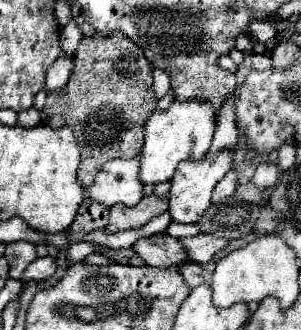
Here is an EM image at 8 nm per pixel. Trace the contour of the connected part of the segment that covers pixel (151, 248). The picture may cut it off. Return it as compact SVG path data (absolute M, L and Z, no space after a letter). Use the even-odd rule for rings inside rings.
M165 233L139 239L133 245L133 249L147 265L153 265L153 267L177 267L189 261L187 249L181 245L181 241Z

